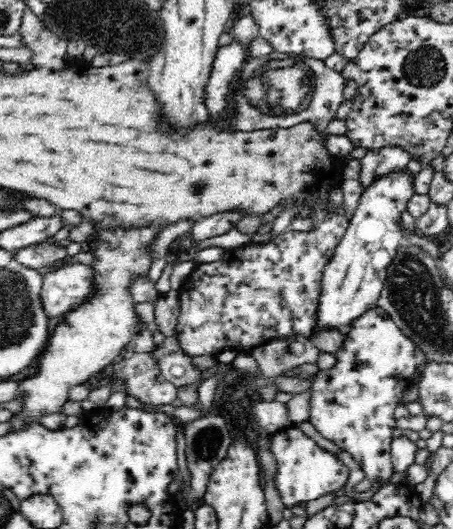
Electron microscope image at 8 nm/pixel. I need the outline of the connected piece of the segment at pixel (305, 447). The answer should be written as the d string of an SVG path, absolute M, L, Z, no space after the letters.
M295 426L272 435L270 445L276 459L276 470L272 472L272 485L286 509L336 492L343 487L348 478L348 467L338 459L336 453L318 446L312 438Z

